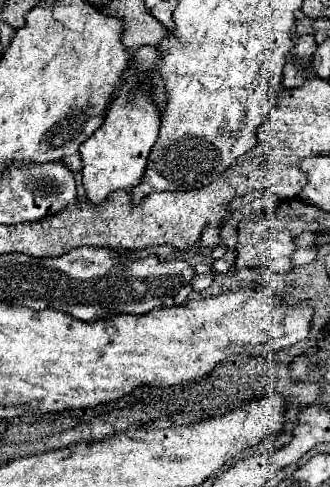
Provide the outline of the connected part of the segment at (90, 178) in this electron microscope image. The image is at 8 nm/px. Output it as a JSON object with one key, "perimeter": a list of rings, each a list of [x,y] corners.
{"perimeter":[[[128,67],[128,71],[124,71],[124,85],[112,99],[104,125],[80,145],[80,155],[84,161],[82,183],[92,205],[104,203],[118,189],[130,189],[142,183],[150,149],[158,139],[158,129],[160,113],[154,109],[148,85],[132,67]]]}

